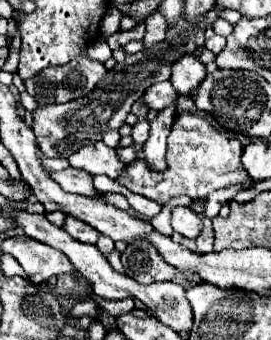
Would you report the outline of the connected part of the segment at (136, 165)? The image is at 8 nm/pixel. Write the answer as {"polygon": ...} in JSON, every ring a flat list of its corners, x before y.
{"polygon":[[182,114,176,118,170,134,168,134,168,150,166,150,166,164,168,168,162,172,156,172,148,166,145,159,135,159,126,172,118,178,120,184,124,184,130,192,140,194,144,198,156,200,160,204,166,204,174,196,190,196,204,198,210,192,218,188,228,188,234,184,242,184,244,188,254,188,254,182,248,180,246,170,242,170,240,164,242,146,236,138,228,138,226,134,218,132,210,126,208,120,194,116,194,114]]}

